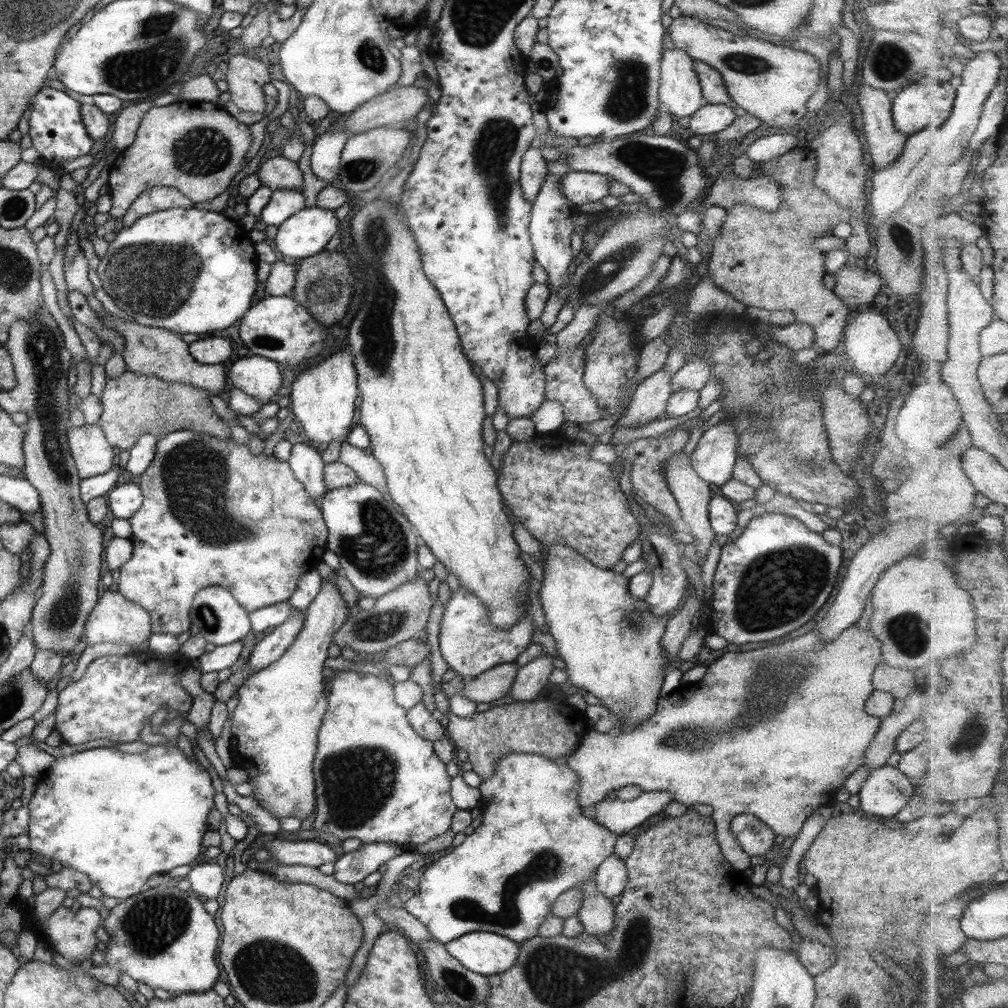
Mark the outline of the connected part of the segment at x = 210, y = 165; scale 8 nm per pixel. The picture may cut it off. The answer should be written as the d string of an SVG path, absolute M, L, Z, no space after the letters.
M188 101L164 106L158 103L152 106L138 127L134 144L118 152L116 161L109 169L107 186L112 199L110 217L124 218L136 197L153 186L177 188L194 204L216 198L229 187L234 176L246 166L244 157L252 146L252 134L248 127L249 124L239 122L216 103Z

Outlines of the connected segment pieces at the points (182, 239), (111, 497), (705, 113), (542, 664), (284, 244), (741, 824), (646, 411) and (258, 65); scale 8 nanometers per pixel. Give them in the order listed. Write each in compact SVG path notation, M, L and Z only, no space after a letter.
M195 207L186 208L170 208L170 210L162 210L162 212L152 212L150 216L142 216L140 220L136 220L134 224L123 227L118 232L116 238L109 242L108 249L104 256L100 257L100 263L97 268L97 275L102 280L102 288L104 292L114 300L114 304L126 312L132 320L142 326L150 326L156 328L165 328L174 333L183 334L206 334L206 332L214 332L214 330L224 330L228 326L232 326L234 322L238 322L250 307L252 306L252 296L256 292L257 277L257 254L255 251L255 243L249 237L249 231L242 227L239 223L230 220L223 214L218 212L210 212L210 210L197 210Z
M132 482L117 484L106 495L114 519L129 519L143 503L141 488Z
M705 104L688 122L690 132L694 134L717 134L726 130L737 118L734 114L735 106L722 104Z
M548 653L537 656L519 669L508 695L515 702L534 701L546 686L554 668L554 659Z
M313 206L296 212L278 226L272 242L281 256L308 258L322 251L338 232L336 212Z
M739 814L731 822L732 836L750 856L764 856L779 843L775 832L756 815Z
M664 369L638 381L627 413L616 422L616 427L644 426L665 412L672 396L672 376Z
M243 52L229 59L228 91L232 101L244 113L264 113L266 110L263 86L271 83L268 63L261 58Z

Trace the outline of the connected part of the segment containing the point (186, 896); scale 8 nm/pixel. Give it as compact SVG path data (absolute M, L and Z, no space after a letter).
M173 883L145 887L142 892L120 901L102 922L111 935L106 963L96 966L91 961L78 964L78 972L88 972L98 982L118 987L117 978L124 972L137 983L168 992L203 993L221 980L216 964L216 950L220 932L203 902L192 893L183 891Z

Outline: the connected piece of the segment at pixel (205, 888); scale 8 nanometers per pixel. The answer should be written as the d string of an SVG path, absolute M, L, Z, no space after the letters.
M218 863L196 865L187 875L192 890L208 899L216 899L220 890L222 890L222 884L224 884L222 870Z

